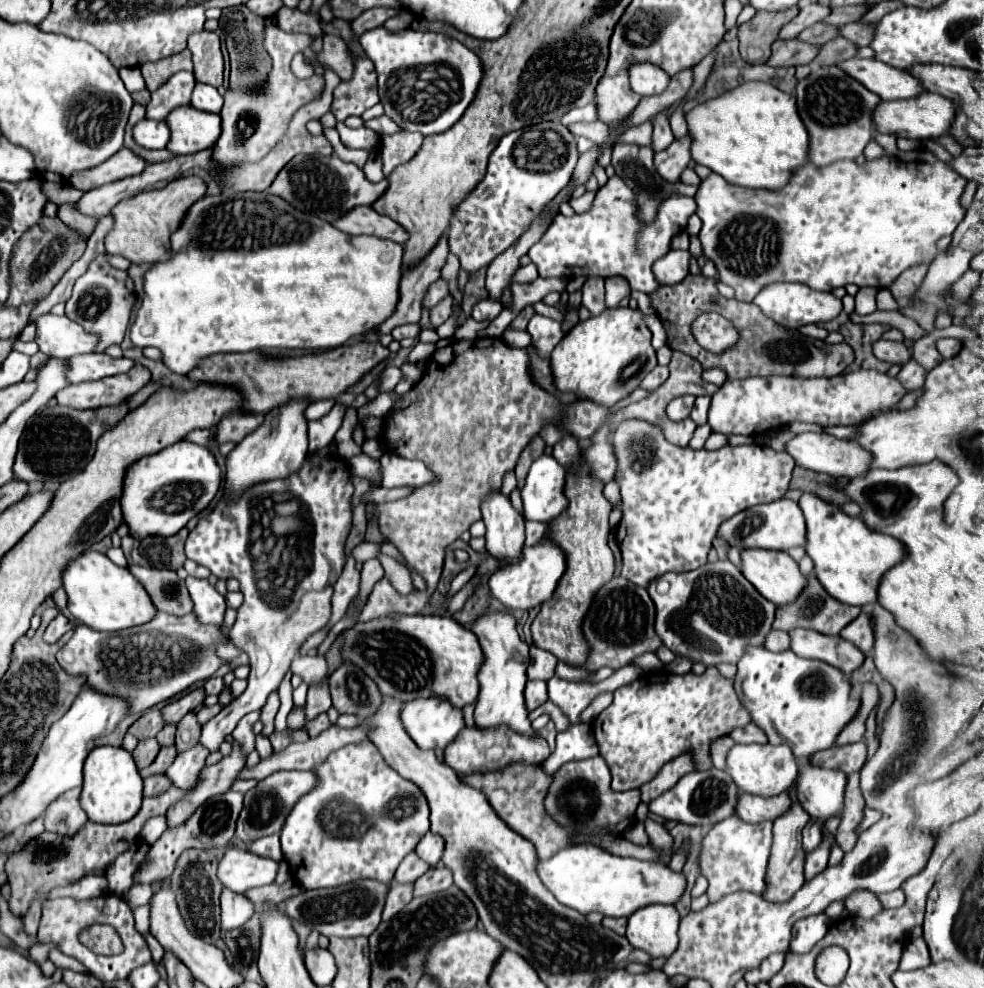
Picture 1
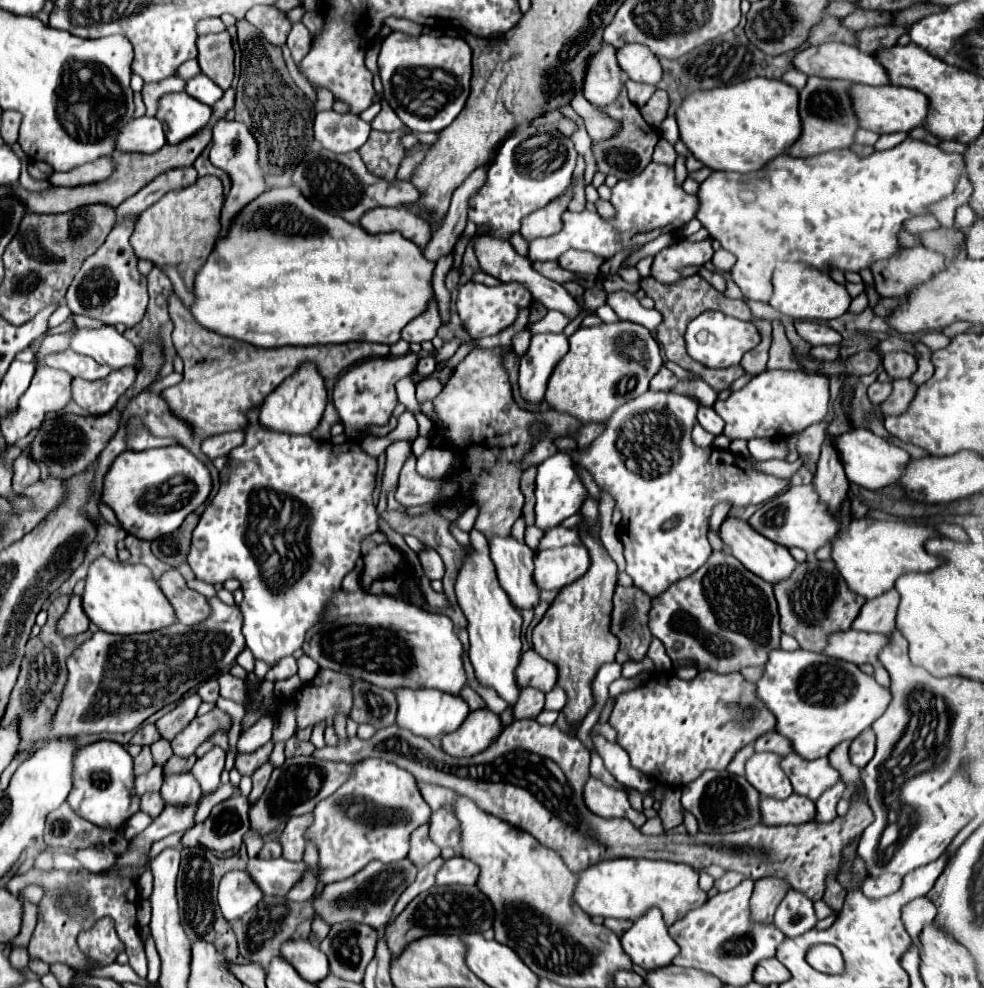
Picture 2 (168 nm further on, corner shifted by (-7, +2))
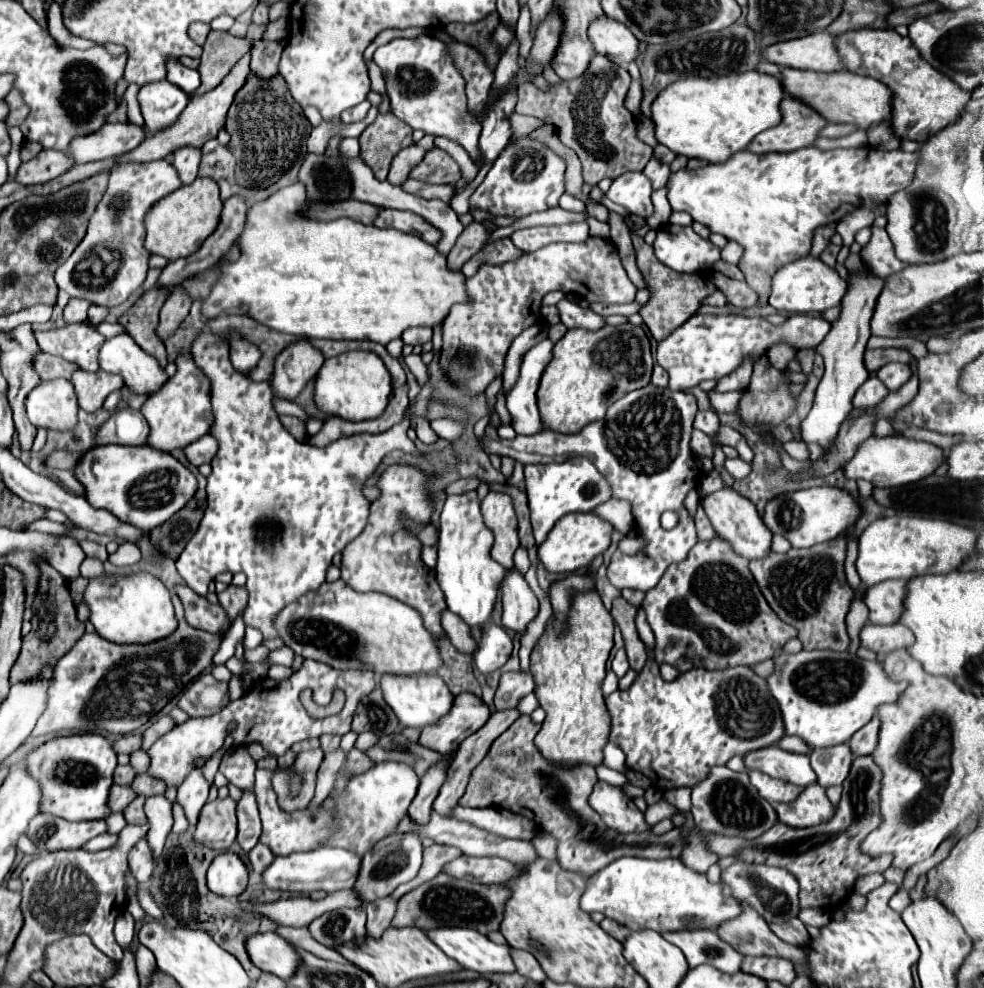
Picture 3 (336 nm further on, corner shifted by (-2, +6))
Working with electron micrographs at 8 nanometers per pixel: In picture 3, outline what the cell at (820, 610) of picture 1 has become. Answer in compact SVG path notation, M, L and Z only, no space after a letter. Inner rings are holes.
M840 535L832 541L808 549L790 549L788 553L770 551L764 559L750 561L750 571L768 605L782 621L798 629L798 639L802 641L802 647L806 651L844 651L850 645L846 631L846 613L856 597L864 597L864 589L852 589L844 575L848 539L850 537Z

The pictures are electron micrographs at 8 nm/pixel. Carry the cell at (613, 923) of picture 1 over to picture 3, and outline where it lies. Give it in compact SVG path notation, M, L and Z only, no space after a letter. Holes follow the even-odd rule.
M606 917L600 925L602 925L602 929L604 929L604 931L608 931L608 933L610 933L614 939L618 939L618 941L624 941L624 939L628 937L628 933L630 933L630 929L628 929L628 927L624 927L624 925L620 925L620 923L616 923L616 921L612 921L612 919L608 919L608 917Z

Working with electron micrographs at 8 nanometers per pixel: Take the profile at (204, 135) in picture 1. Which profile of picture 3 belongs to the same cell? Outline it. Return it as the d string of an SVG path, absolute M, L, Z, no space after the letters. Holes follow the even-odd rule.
M166 79L146 83L138 91L140 111L144 115L144 121L148 123L148 131L152 133L174 123L180 111L184 111L184 107L188 105L188 101L188 95Z

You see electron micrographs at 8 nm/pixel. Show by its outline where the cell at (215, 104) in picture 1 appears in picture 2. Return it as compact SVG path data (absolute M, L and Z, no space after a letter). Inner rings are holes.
M197 75L193 79L187 81L187 89L185 89L191 97L195 97L197 101L205 103L205 105L215 105L221 97L223 97L223 91L219 85L215 85L207 75Z

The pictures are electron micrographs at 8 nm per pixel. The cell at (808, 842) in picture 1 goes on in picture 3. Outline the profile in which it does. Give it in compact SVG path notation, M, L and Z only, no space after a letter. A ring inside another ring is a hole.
M844 743L836 747L812 749L810 759L812 759L812 769L818 775L818 783L822 787L830 787L830 785L842 785L842 781L848 777L854 757L848 743Z

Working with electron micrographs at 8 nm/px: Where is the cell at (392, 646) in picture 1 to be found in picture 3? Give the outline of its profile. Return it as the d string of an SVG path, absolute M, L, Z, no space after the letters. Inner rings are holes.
M342 579L322 583L316 591L304 593L296 603L284 607L274 627L278 637L296 655L314 659L336 669L368 669L376 675L436 673L442 665L440 651L432 643L420 613L384 593L358 593Z

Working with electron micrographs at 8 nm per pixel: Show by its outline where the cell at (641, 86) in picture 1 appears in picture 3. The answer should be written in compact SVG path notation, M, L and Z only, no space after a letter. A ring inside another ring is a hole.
M600 15L594 19L588 27L588 39L594 45L594 51L600 55L606 55L614 63L620 63L622 67L628 65L628 61L634 61L638 57L638 39L628 31L628 27L620 25L616 19L608 15Z

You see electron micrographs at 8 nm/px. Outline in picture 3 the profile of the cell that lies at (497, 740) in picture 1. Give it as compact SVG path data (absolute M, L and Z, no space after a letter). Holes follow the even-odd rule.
M460 693L454 697L452 709L436 723L428 725L420 733L420 745L438 751L442 755L456 751L458 745L476 733L490 717L482 699L472 693Z

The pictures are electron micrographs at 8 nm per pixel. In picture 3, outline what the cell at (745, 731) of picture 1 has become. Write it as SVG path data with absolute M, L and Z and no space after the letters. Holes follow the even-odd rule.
M784 735L778 743L782 749L788 749L788 751L794 751L794 753L810 753L810 747L804 745L804 741L800 737L790 737L790 735Z

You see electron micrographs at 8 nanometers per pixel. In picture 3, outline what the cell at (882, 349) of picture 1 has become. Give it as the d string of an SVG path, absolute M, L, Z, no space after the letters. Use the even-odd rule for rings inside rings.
M888 363L876 373L876 377L886 385L888 391L896 391L912 377L912 371L904 363Z

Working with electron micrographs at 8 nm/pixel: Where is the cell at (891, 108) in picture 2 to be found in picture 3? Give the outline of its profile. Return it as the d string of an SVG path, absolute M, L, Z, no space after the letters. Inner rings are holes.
M782 69L780 79L784 93L794 99L808 103L814 111L818 111L830 123L852 123L860 129L868 129L872 123L882 119L890 119L890 89L884 83L878 83L872 77L856 75L850 71L834 71L834 73L818 73L818 71L798 71L798 69Z

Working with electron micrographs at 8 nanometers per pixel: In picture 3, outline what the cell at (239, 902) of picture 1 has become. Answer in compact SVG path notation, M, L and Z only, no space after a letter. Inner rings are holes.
M218 853L208 867L208 889L222 897L238 897L248 885L248 869L236 853Z

